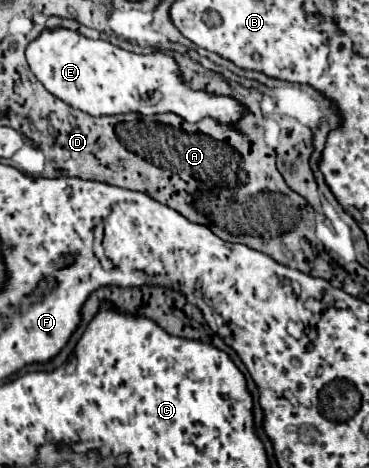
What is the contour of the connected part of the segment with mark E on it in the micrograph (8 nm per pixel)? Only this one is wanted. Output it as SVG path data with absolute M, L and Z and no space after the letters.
M68 28L42 30L42 34L28 44L26 60L32 74L50 94L90 116L172 112L192 124L208 116L218 124L236 130L238 122L248 112L248 108L232 96L188 88L186 80L180 76L180 66L164 52L153 52L148 56L134 54L112 46L106 40L90 40Z

